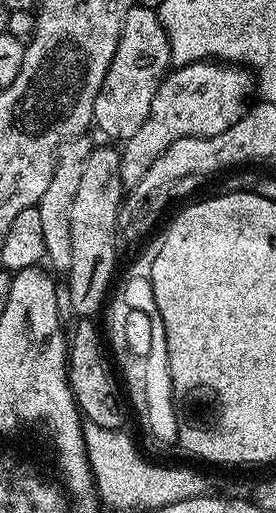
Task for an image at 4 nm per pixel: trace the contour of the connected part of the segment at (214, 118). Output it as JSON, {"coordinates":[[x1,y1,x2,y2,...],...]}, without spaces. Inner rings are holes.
{"coordinates":[[209,59,173,68,158,87,158,91,154,95,154,103,150,103,150,115,146,115,146,123,142,123,142,127,138,127,138,132,130,135,130,139,123,142,120,149,120,178,124,186,136,185,138,179,142,179,142,175,146,175,150,163,154,163,154,159,158,159,158,155,162,155,162,151,166,151,166,147,170,147,170,143,183,137,222,135,222,131,226,131,226,127,230,127,235,121,242,119,242,115,248,112,250,108,248,92,253,92,253,89,253,74,247,68,231,63,221,63,215,59]]}

